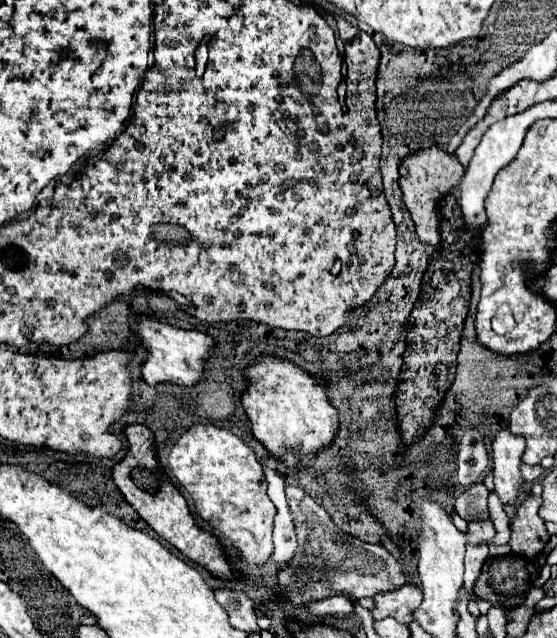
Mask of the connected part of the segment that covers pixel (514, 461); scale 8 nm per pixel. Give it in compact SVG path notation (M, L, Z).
M500 425L494 439L492 439L492 473L494 473L494 487L500 495L502 503L516 501L522 477L520 477L520 463L524 451L524 437L514 435L508 427Z

